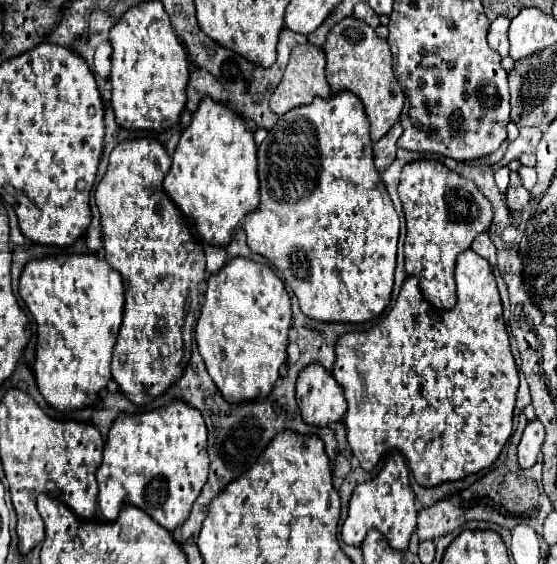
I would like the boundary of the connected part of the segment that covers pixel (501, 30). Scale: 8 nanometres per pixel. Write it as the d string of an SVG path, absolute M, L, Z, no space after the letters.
M497 18L491 22L491 28L489 28L489 34L487 34L487 40L489 40L489 46L501 56L509 56L509 38L507 38L507 30L509 30L509 20L507 18Z

